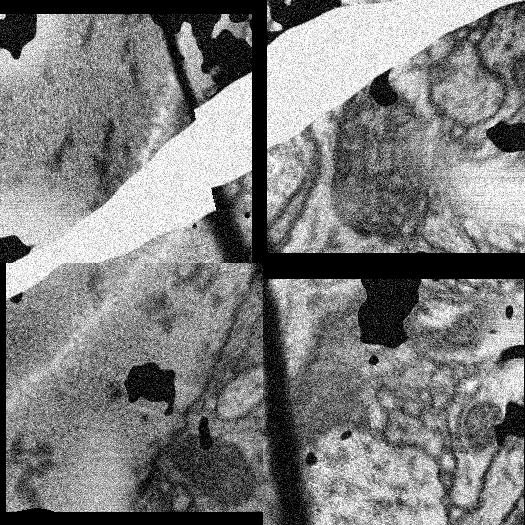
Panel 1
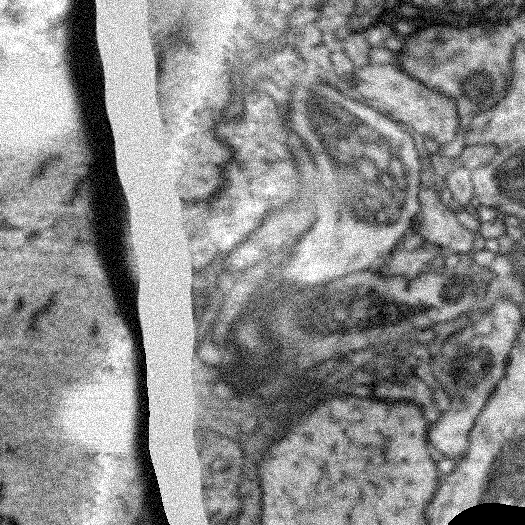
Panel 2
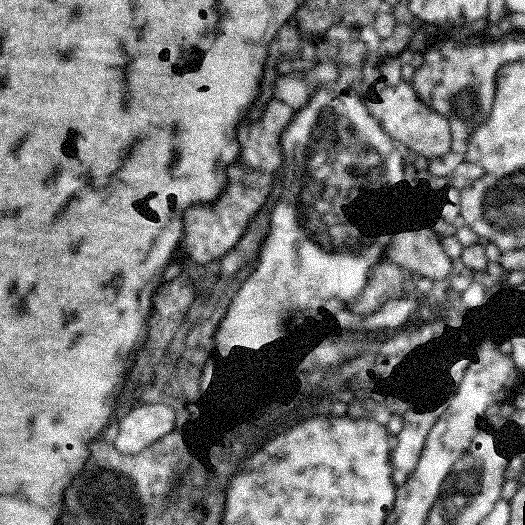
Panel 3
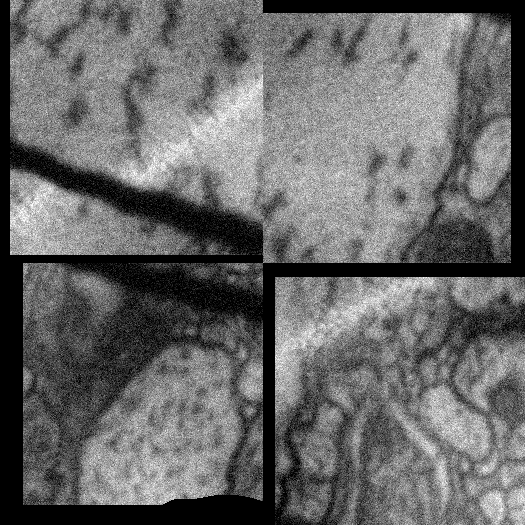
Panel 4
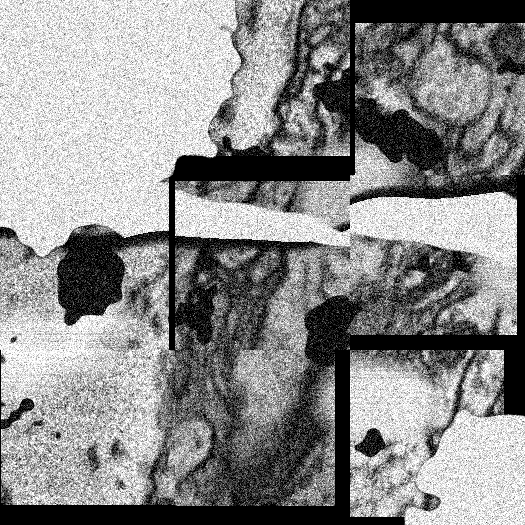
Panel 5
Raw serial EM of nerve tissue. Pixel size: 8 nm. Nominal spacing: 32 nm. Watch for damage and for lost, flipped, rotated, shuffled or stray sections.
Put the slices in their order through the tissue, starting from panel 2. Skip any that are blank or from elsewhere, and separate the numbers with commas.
2, 4, 3, 5, 1

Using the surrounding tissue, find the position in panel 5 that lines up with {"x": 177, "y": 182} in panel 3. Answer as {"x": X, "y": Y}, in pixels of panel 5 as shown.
{"x": 211, "y": 194}

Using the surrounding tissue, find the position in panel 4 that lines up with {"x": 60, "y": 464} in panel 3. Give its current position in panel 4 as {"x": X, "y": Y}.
{"x": 405, "y": 220}

